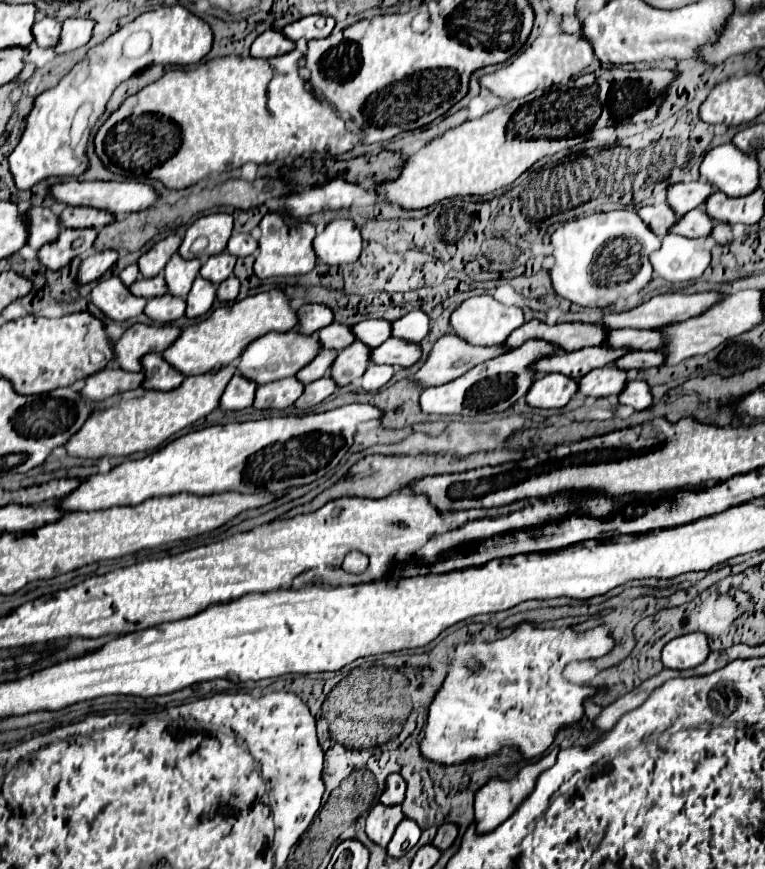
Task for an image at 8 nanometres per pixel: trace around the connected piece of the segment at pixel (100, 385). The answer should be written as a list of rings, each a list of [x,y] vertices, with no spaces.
[[[108,364],[104,370],[84,380],[80,396],[92,402],[100,402],[114,394],[138,388],[142,380],[144,380],[144,372],[126,372],[114,364]]]

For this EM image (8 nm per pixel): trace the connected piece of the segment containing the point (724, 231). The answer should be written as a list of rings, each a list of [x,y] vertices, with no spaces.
[[[722,222],[714,224],[714,228],[710,232],[710,238],[716,240],[718,244],[728,244],[728,242],[732,242],[732,230],[730,230],[728,224],[722,224]]]

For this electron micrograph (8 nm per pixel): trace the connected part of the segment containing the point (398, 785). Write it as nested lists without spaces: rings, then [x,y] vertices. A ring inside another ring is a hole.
[[[390,774],[386,778],[386,790],[380,796],[382,804],[402,804],[404,800],[404,792],[406,792],[406,782],[400,774]]]

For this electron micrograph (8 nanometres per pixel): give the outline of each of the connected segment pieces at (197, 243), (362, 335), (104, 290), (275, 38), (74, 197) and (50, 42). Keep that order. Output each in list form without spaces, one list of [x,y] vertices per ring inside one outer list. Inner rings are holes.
[[[214,212],[200,216],[192,222],[184,234],[178,254],[182,258],[206,259],[226,250],[232,232],[232,216],[224,212]]]
[[[362,320],[352,326],[356,340],[364,342],[368,348],[380,346],[390,338],[390,322],[388,320]]]
[[[118,276],[100,280],[90,296],[94,306],[98,306],[108,318],[120,322],[142,314],[148,302],[146,298],[136,298],[134,294],[130,294],[128,286],[124,286],[124,282]]]
[[[264,32],[260,34],[252,48],[250,48],[250,56],[254,58],[272,58],[272,56],[280,56],[286,52],[292,52],[296,48],[296,44],[292,40],[288,40],[282,32]]]
[[[72,180],[72,182],[54,184],[48,188],[48,192],[56,202],[62,202],[66,206],[100,208],[114,216],[126,216],[132,212],[140,212],[158,200],[158,194],[142,182],[78,182],[78,180]]]
[[[44,18],[44,20],[38,20],[34,26],[32,26],[32,34],[34,34],[34,42],[42,48],[50,48],[58,42],[58,36],[60,36],[60,28],[62,24],[54,18]]]

